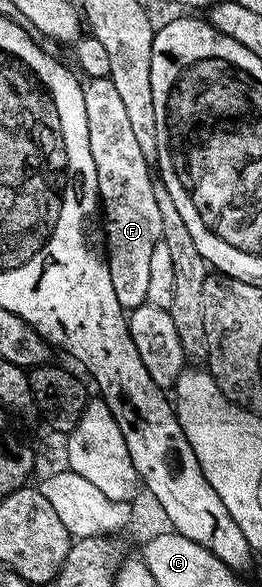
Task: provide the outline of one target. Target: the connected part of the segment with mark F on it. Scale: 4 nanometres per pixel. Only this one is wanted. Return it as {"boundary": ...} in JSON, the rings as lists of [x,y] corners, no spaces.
{"boundary":[[[109,78],[87,79],[82,93],[84,94],[84,114],[88,114],[88,146],[96,162],[98,198],[100,212],[104,217],[108,270],[112,274],[112,286],[116,290],[116,298],[120,301],[120,306],[124,310],[133,310],[146,303],[152,250],[156,250],[156,246],[162,239],[161,216],[153,194],[155,177],[152,175],[152,166],[147,163],[144,153],[140,150],[140,142],[136,142],[136,137],[132,135],[128,113],[124,111],[124,101],[116,91],[116,86],[112,86]]]}

